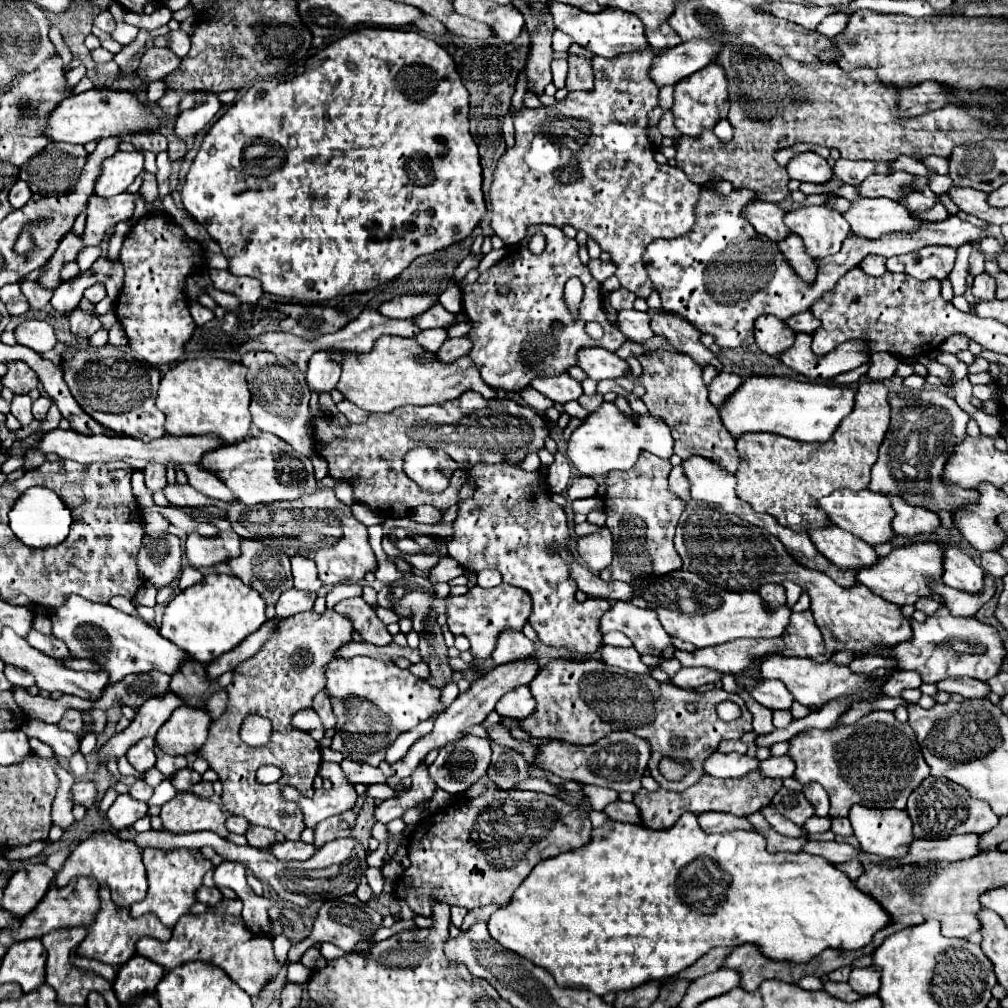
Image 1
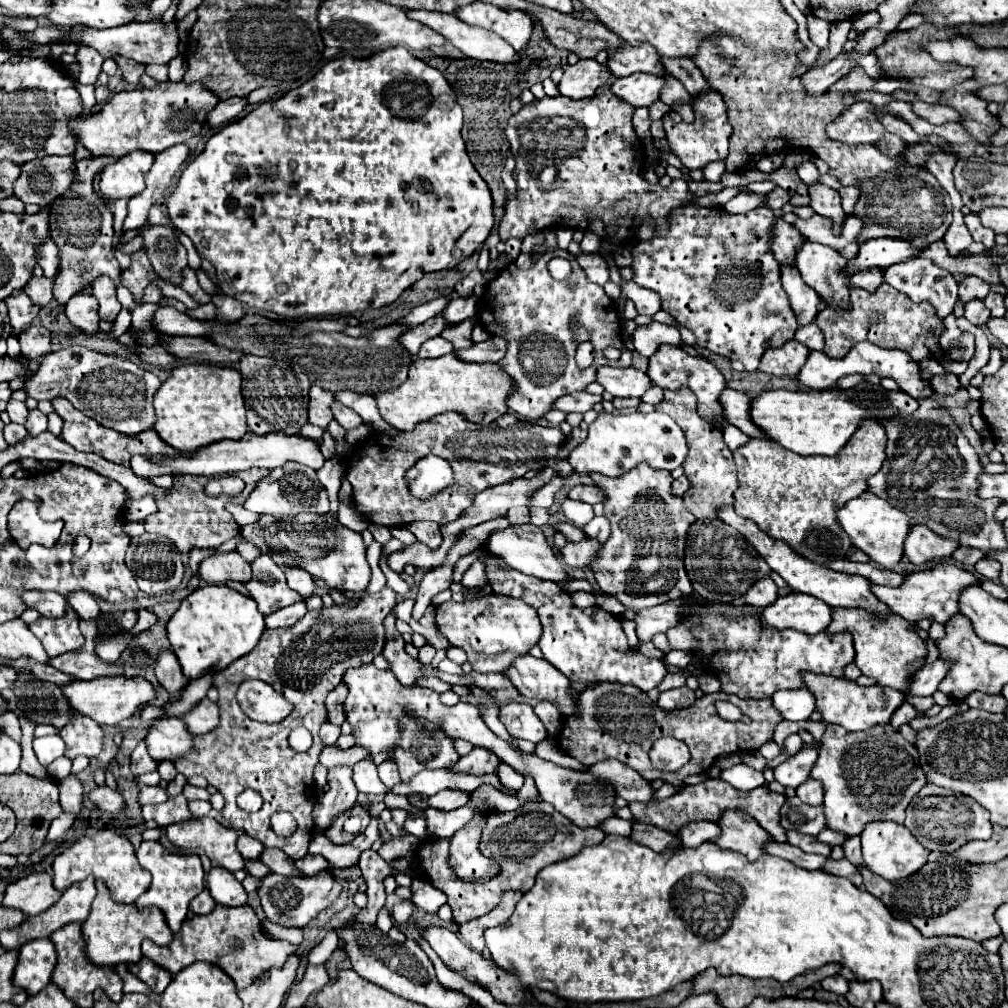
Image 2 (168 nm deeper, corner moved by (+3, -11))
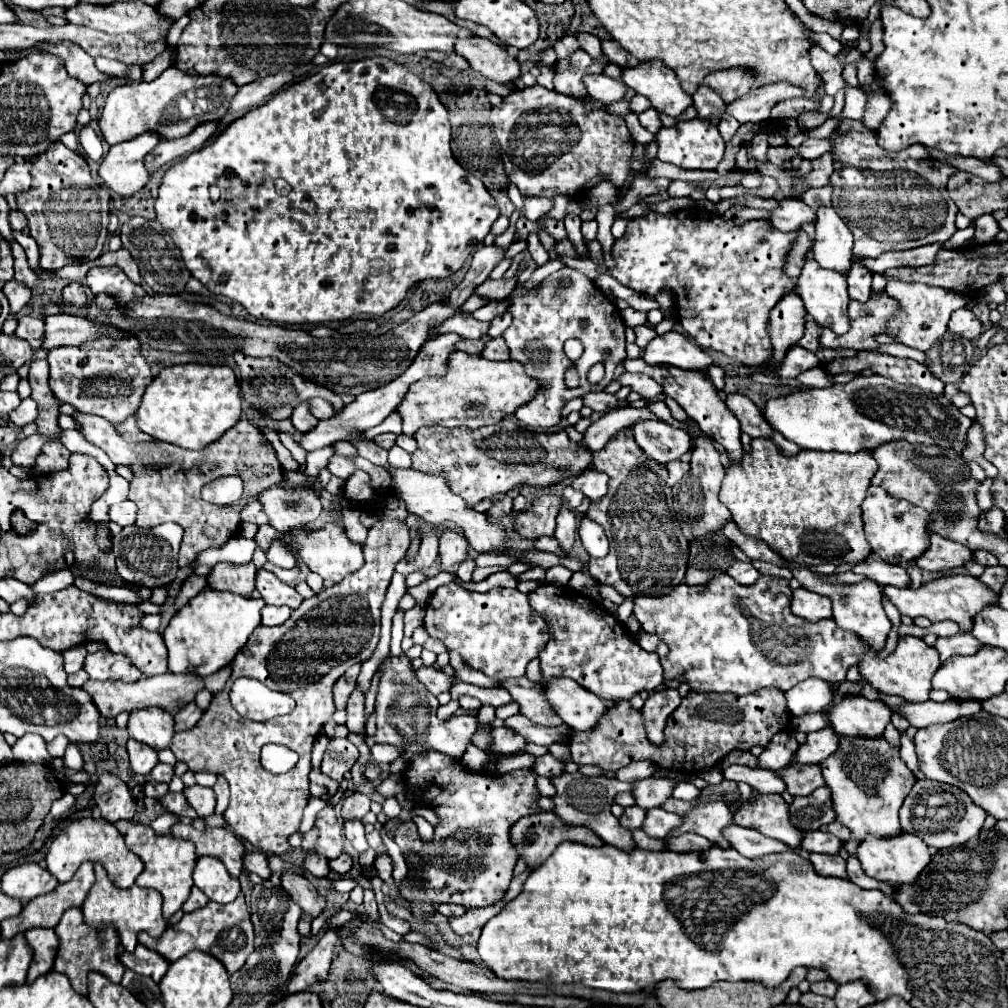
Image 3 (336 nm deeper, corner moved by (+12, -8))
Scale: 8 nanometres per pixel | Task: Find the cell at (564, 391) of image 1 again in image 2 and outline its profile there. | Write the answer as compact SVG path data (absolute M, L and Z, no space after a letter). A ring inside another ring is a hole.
M575 392L575 394L567 394L563 398L555 400L555 410L561 412L587 412L593 408L593 404L601 402L603 398L597 394L587 394L587 392Z

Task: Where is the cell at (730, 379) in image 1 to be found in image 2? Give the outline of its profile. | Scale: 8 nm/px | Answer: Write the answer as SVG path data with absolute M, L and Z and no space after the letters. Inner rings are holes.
M725 388L719 396L719 402L723 406L723 416L737 426L741 432L745 432L751 438L763 438L763 432L757 430L757 426L749 420L749 396L743 392L737 392L733 388Z

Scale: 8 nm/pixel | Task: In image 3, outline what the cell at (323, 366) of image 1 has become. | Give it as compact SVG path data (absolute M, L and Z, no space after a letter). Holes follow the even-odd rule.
M300 403L294 411L292 411L292 425L300 431L300 433L306 433L306 431L312 431L316 425L318 425L318 419L312 417L310 409L308 409L308 403Z

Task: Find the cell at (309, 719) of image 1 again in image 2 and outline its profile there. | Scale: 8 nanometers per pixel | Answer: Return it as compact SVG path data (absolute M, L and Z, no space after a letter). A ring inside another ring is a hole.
M325 722L325 724L321 726L319 736L321 736L321 742L323 742L323 744L335 744L337 738L341 736L341 730L339 730L339 726L333 726L333 724Z

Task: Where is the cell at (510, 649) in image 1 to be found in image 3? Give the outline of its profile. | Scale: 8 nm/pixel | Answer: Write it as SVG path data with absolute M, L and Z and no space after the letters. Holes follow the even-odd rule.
M552 679L550 683L542 683L542 687L544 687L544 695L548 697L552 709L562 717L566 725L574 727L574 731L592 731L598 725L598 719L608 711L608 703L604 699L586 691L572 679Z

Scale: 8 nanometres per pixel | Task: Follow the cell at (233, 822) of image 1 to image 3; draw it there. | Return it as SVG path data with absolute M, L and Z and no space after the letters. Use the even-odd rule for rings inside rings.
M246 853L246 857L244 857L244 869L248 869L250 873L256 873L256 875L260 875L262 879L270 879L270 875L272 875L272 871L270 871L270 867L268 867L268 855L264 855L264 853Z

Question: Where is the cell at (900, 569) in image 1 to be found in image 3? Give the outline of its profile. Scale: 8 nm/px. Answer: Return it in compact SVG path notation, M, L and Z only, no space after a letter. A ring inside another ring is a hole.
M948 575L948 577L940 577L936 581L930 581L918 589L906 587L906 589L898 589L898 587L884 587L882 589L888 599L898 607L898 611L902 615L908 615L910 619L916 617L928 617L932 623L936 621L954 621L958 623L958 627L962 631L972 631L974 625L974 615L978 615L978 611L982 611L982 607L990 607L998 603L998 595L992 593L990 589L984 587L984 583L980 579L974 579L970 575Z

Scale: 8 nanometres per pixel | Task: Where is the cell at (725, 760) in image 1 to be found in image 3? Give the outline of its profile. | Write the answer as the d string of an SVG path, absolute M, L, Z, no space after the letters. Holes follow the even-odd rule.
M730 765L726 771L722 771L726 779L736 781L736 783L748 783L752 789L756 789L758 793L764 795L782 795L786 791L786 783L784 779L780 779L778 773L774 771L766 771L766 769L750 769L750 767L742 767L742 765Z

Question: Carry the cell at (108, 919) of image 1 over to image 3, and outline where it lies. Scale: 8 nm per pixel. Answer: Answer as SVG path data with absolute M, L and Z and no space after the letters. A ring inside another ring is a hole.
M94 863L94 873L96 873L96 883L92 885L92 889L82 905L84 919L88 925L96 925L96 927L102 923L116 925L126 951L134 951L134 947L138 945L140 931L148 931L152 937L162 935L162 931L168 927L168 923L162 917L162 895L158 891L144 889L138 885L132 885L128 889L114 887L114 883L110 883L110 879L106 875L106 869L100 863Z

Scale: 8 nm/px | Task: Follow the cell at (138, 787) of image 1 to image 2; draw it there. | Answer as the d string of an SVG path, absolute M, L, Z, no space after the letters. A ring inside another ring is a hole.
M141 786L141 792L139 792L139 804L145 806L145 804L159 804L159 802L165 802L167 800L167 794L163 788L159 786Z

